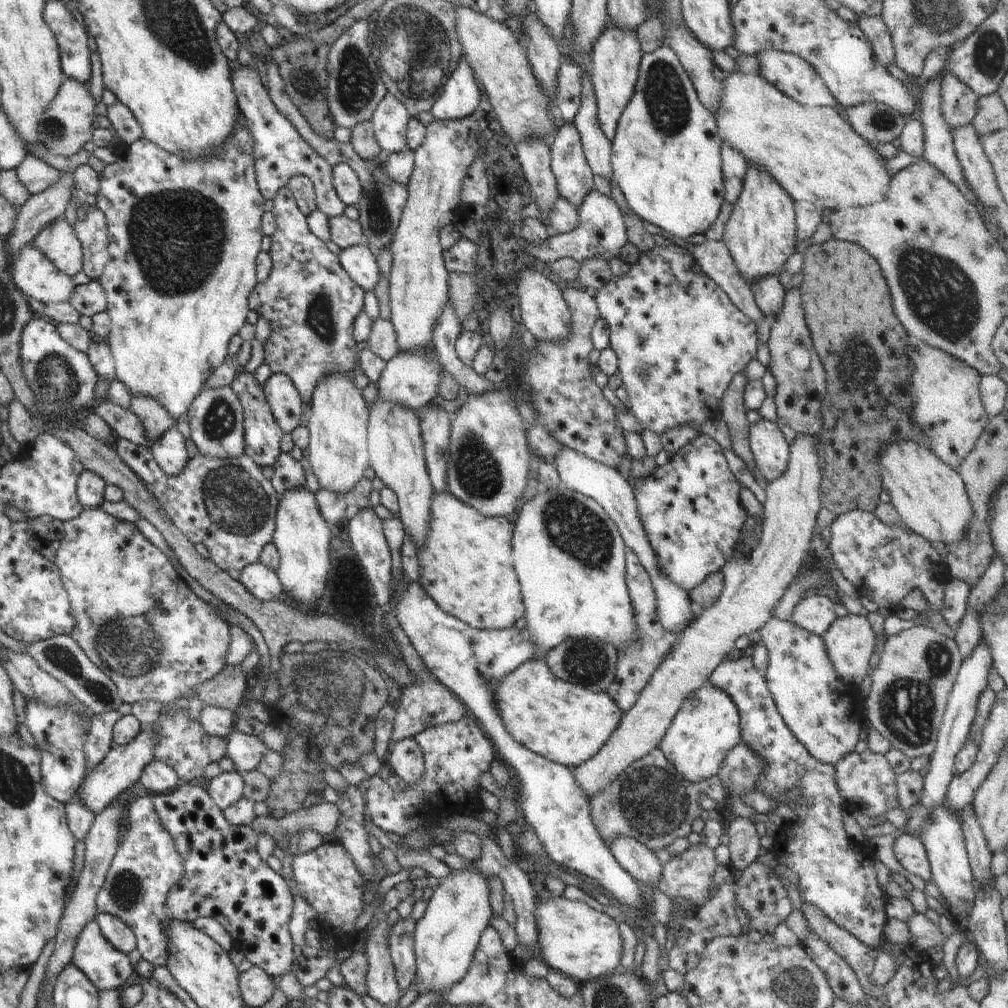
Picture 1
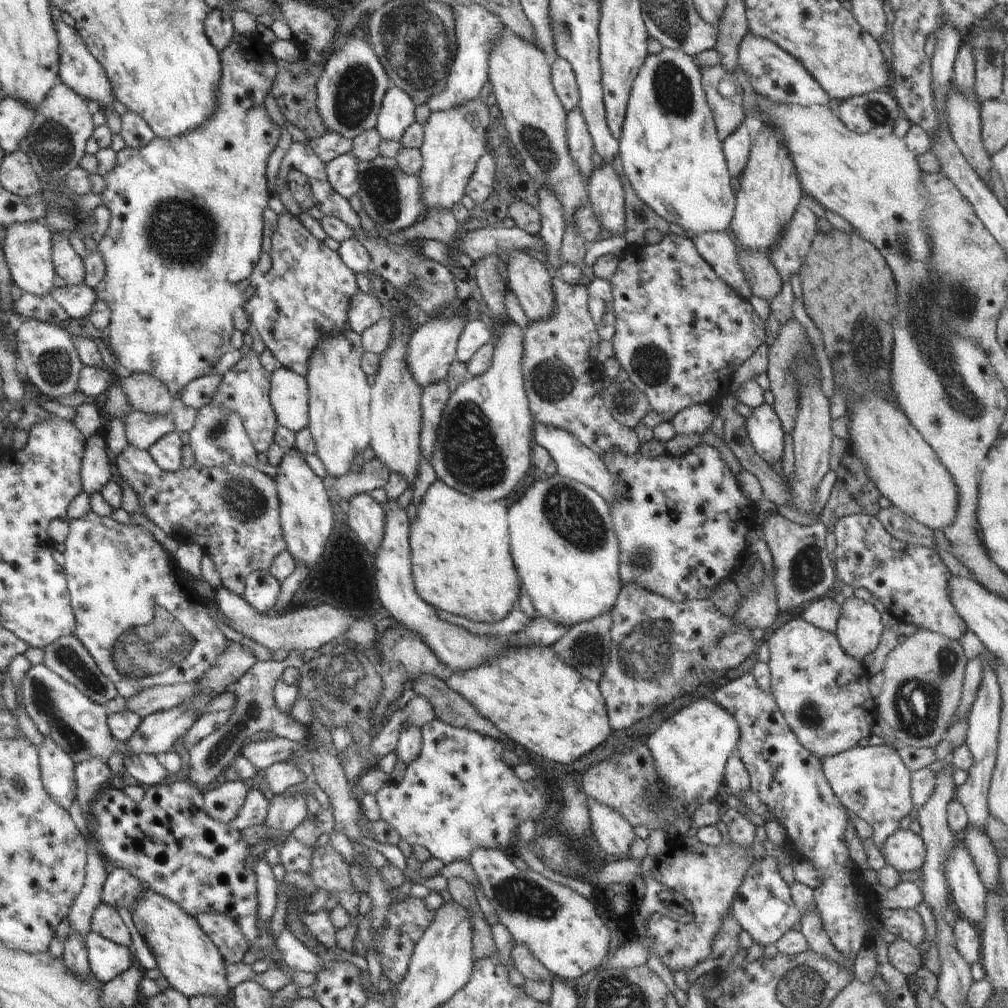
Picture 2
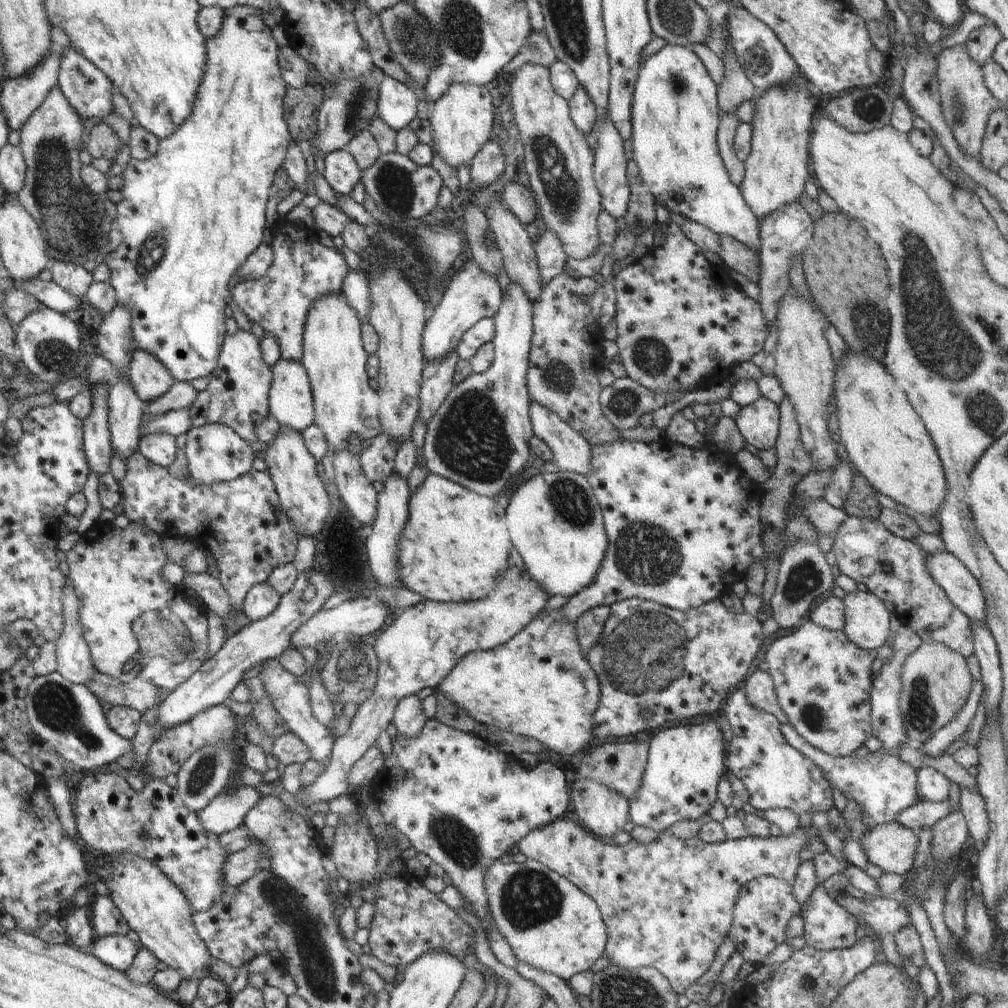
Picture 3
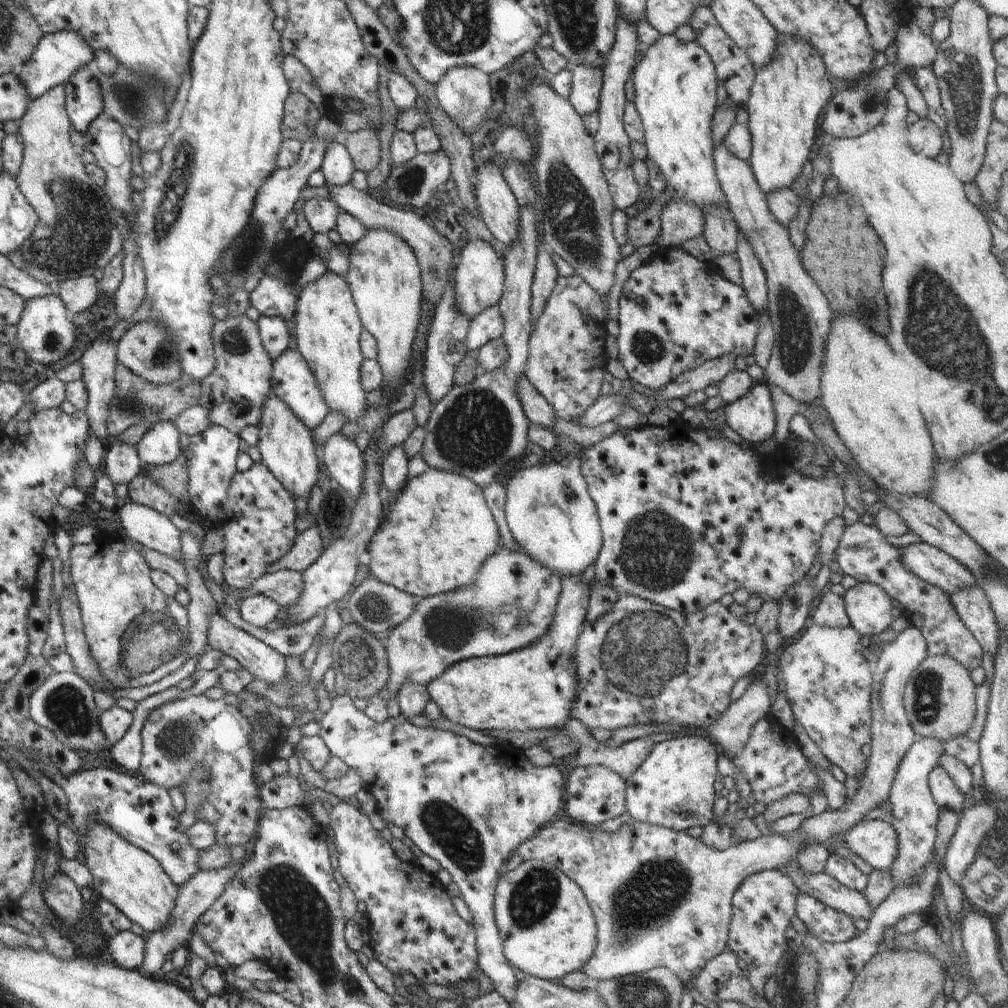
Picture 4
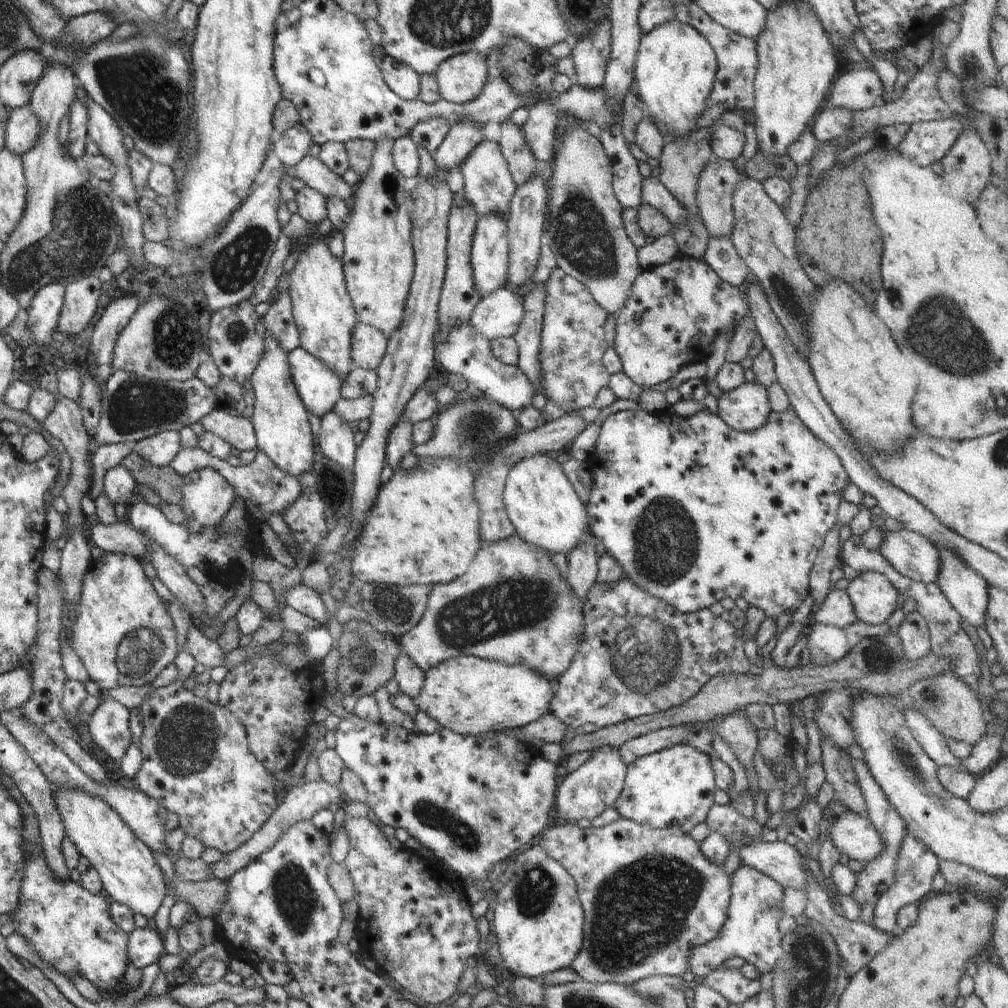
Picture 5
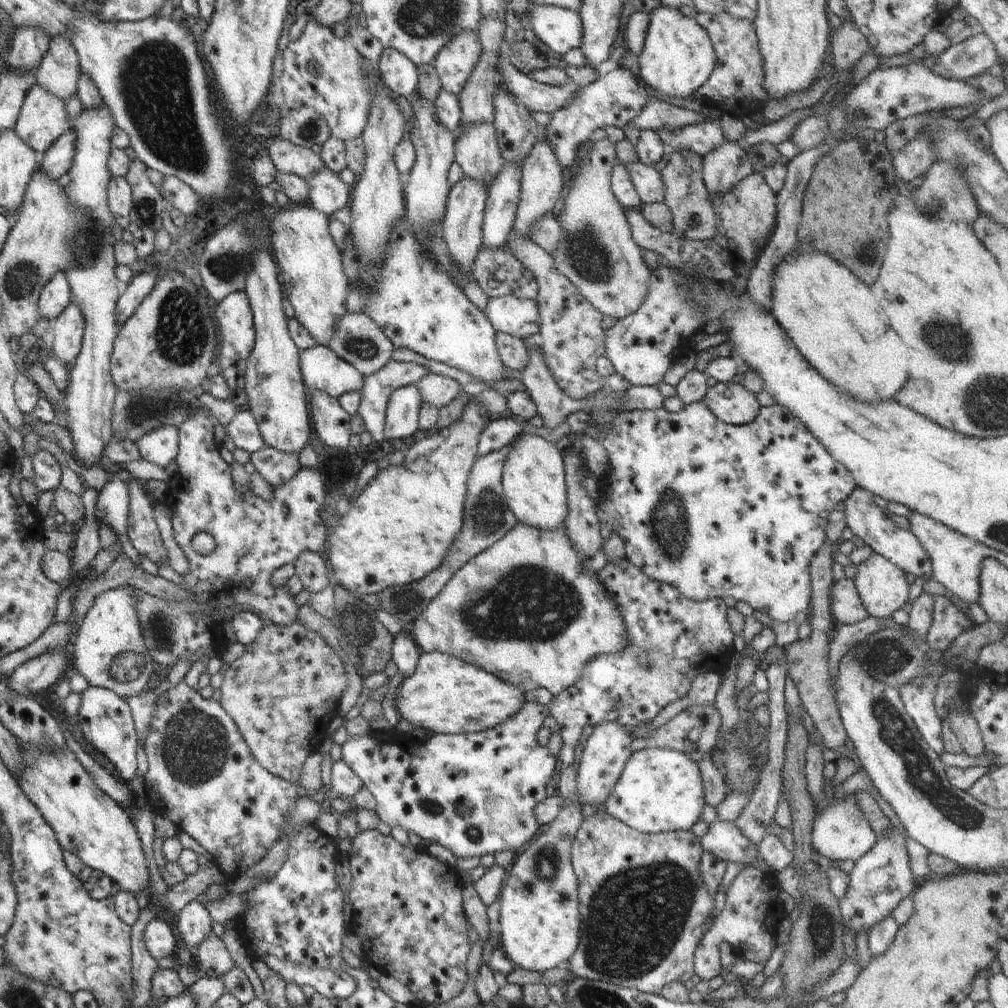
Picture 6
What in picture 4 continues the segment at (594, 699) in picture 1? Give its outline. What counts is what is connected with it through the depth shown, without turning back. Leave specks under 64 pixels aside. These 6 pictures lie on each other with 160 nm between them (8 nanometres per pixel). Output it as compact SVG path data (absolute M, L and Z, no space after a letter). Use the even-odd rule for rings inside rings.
M582 574L562 575L561 595L554 613L553 623L550 625L550 630L537 643L505 655L476 657L450 665L438 678L427 684L429 700L433 700L438 705L443 717L450 722L483 732L558 730L563 727L568 719L572 719L569 708L577 695L578 683L575 678L573 656L576 639L586 618L590 595L591 588L587 582L582 581Z

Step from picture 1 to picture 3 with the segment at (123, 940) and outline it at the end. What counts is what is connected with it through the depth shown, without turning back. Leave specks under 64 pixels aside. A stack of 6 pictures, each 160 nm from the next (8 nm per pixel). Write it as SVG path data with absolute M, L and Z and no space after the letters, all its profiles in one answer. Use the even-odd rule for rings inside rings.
M98 897L92 903L92 926L96 934L101 936L126 935L130 930L128 922L110 897Z

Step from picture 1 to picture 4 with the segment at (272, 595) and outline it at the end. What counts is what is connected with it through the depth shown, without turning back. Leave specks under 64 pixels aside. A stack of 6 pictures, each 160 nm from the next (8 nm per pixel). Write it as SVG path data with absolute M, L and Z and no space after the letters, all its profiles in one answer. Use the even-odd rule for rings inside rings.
M254 595L239 603L239 615L252 626L270 627L276 623L280 605L270 597Z

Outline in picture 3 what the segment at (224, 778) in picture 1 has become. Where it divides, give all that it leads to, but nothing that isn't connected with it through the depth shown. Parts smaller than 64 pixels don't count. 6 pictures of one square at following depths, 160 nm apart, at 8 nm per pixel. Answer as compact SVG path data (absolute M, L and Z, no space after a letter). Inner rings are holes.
M240 784L234 792L223 791L214 796L197 815L206 832L219 837L242 826L246 813L258 804L261 796L256 788Z

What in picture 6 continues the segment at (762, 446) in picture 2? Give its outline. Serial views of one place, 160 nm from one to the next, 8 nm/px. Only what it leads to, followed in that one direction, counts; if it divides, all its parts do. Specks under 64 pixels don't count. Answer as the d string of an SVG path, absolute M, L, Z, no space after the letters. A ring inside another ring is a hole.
M716 383L708 389L703 401L722 422L742 426L750 424L761 409L756 397L740 383Z

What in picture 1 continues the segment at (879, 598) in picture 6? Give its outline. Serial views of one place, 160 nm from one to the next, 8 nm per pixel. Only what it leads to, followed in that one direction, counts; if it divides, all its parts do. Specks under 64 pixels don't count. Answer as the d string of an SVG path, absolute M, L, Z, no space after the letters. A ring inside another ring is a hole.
M848 613L847 616L837 617L821 637L824 639L828 656L838 676L847 683L855 684L857 688L864 677L870 674L868 661L878 646L866 615Z

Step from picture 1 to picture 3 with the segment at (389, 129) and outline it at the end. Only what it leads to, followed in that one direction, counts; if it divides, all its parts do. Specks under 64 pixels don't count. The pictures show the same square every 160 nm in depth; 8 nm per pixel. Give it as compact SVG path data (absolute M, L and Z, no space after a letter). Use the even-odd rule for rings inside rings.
M388 75L380 76L377 114L397 132L414 118L419 98L404 83Z

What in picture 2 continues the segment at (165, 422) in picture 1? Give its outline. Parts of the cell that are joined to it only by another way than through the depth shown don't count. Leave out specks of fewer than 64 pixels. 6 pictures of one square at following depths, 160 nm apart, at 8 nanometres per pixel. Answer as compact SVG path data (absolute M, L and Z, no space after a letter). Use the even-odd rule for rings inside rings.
M132 373L118 382L134 411L166 415L173 410L174 396L157 377L149 373Z

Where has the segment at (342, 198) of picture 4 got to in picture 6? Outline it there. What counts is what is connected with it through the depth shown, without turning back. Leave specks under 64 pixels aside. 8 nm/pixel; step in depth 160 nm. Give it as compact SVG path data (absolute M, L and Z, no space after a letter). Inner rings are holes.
M271 137L268 152L278 171L307 178L324 167L322 159L306 147L293 145L282 137Z

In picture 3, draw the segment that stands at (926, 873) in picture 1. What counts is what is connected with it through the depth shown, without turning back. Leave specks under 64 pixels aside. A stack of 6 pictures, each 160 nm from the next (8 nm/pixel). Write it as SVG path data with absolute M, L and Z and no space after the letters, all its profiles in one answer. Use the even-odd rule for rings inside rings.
M898 821L886 824L870 824L866 832L857 839L868 862L884 873L905 875L914 866L914 856L918 846L918 834L902 826Z

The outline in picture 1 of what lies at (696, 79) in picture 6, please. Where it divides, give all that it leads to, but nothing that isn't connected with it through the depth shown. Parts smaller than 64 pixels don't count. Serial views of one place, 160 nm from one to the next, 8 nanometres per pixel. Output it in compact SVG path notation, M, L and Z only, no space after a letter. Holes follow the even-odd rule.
M665 44L651 53L643 53L634 94L620 115L611 143L613 177L617 180L628 206L640 220L648 220L650 224L686 241L690 236L704 235L714 224L725 200L722 138L715 116L702 106L692 79L673 48Z

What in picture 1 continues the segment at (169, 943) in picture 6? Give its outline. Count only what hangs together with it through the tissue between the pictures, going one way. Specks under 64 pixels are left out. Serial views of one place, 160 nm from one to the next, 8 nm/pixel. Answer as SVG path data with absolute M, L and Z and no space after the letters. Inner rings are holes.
M95 918L78 937L71 960L99 991L124 988L135 967L128 955L110 944L101 933Z

